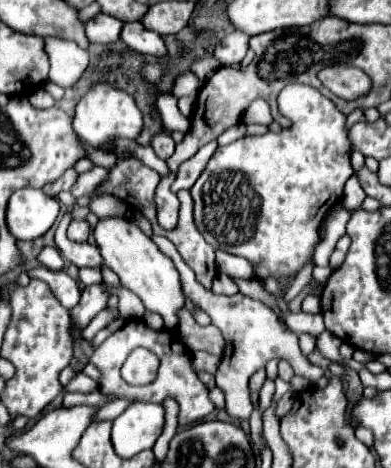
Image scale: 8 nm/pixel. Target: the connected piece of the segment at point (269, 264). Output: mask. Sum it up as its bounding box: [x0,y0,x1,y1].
[191,82,353,282]

